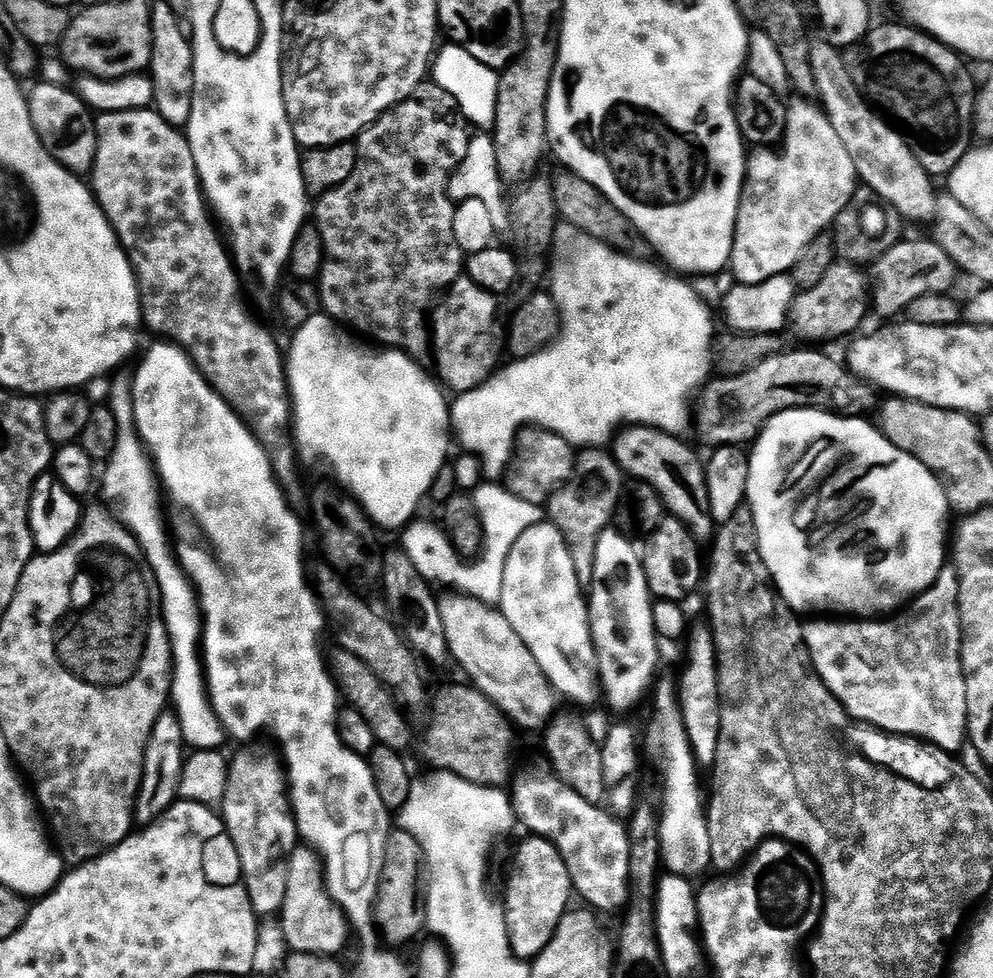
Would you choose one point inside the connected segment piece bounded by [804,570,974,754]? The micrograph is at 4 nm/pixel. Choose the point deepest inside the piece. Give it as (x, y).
(908, 677)

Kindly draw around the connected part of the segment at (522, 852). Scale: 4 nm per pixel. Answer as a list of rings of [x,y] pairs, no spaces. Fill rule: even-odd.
[[[530,838],[524,841],[516,854],[514,866],[517,886],[510,894],[514,901],[519,902],[514,914],[512,912],[516,942],[521,955],[531,958],[549,951],[564,917],[571,909],[572,894],[576,892],[576,876],[569,859],[553,839]]]

